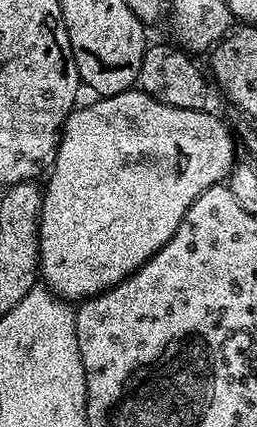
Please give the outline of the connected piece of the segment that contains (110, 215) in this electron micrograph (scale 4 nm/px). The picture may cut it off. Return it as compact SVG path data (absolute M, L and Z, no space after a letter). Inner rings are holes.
M132 90L130 92L122 92L116 96L106 96L94 101L96 104L91 104L88 108L83 106L76 107L75 111L68 116L66 122L63 124L63 130L59 138L59 149L55 151L55 158L50 165L49 173L51 177L48 178L47 184L43 188L43 205L41 206L41 214L39 215L39 271L41 273L41 280L46 287L50 288L52 292L57 296L63 297L68 302L84 301L88 300L90 296L100 296L103 292L107 292L115 284L119 284L128 274L136 272L145 262L149 262L149 258L153 258L153 254L157 254L157 250L161 246L165 246L165 242L169 242L169 238L173 238L175 233L175 226L181 222L181 218L185 218L185 214L189 210L192 200L196 200L201 194L205 194L205 190L209 190L214 184L222 184L226 181L227 177L231 175L232 168L237 163L237 157L235 157L235 148L237 149L237 140L233 135L232 129L227 128L218 120L215 116L210 116L210 111L207 110L181 110L177 106L169 106L168 104L162 104L157 102L149 94L140 92L138 90Z

